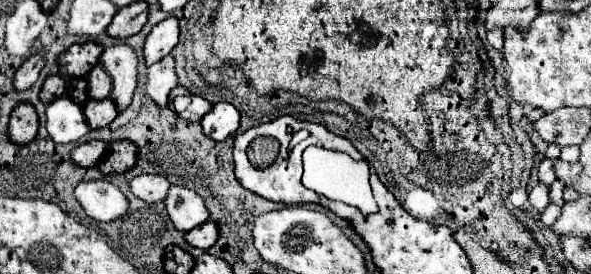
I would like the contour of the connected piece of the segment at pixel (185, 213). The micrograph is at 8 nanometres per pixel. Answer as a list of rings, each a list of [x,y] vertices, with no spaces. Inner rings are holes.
[[[175,185],[169,189],[165,197],[165,209],[175,229],[179,231],[191,231],[193,227],[209,219],[203,199],[195,191],[185,189],[181,185]]]

